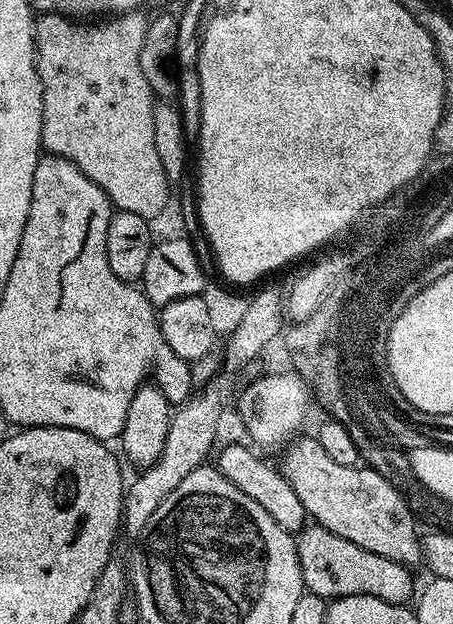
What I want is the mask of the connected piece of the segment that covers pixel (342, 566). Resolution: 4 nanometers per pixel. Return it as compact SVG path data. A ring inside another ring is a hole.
M304 526L298 532L295 548L301 565L303 586L312 595L319 595L328 601L350 595L368 595L381 601L406 604L407 598L416 594L415 579L411 576L412 568L408 564L369 553L369 549L353 545L353 541L345 541L345 537L337 537L324 527Z

